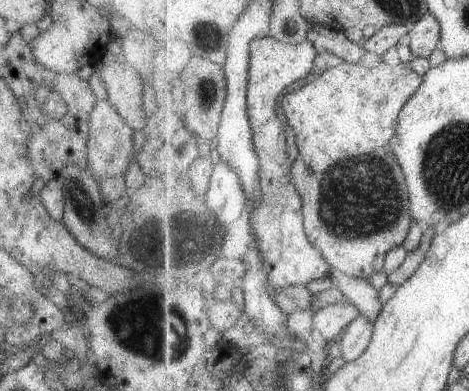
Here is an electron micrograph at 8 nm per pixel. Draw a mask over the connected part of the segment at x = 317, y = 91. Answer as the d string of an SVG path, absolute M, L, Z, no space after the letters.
M343 61L341 64L326 70L314 81L302 84L300 88L297 86L291 88L282 97L282 117L286 121L289 132L294 134L297 145L297 156L293 163L292 173L303 201L306 201L306 235L310 237L310 241L316 247L322 250L331 266L353 278L369 279L374 273L382 271L382 265L384 265L384 259L386 259L388 251L394 249L397 245L403 244L408 237L413 218L411 214L411 199L408 185L406 185L406 177L404 177L404 171L402 171L402 167L398 163L398 157L394 153L392 141L397 135L397 123L402 108L418 91L424 80L425 77L423 75L414 71L411 62L400 62L393 66L380 61L375 67L366 67L360 63L353 64Z

